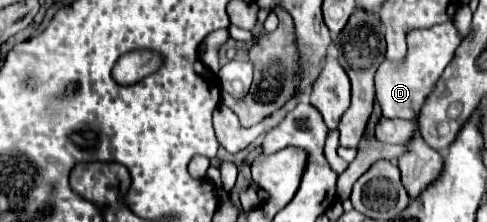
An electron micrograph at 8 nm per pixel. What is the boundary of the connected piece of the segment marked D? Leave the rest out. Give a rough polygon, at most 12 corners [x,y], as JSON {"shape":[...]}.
{"shape":[[452,22],[410,30],[406,62],[382,62],[384,118],[418,120],[462,40]]}

